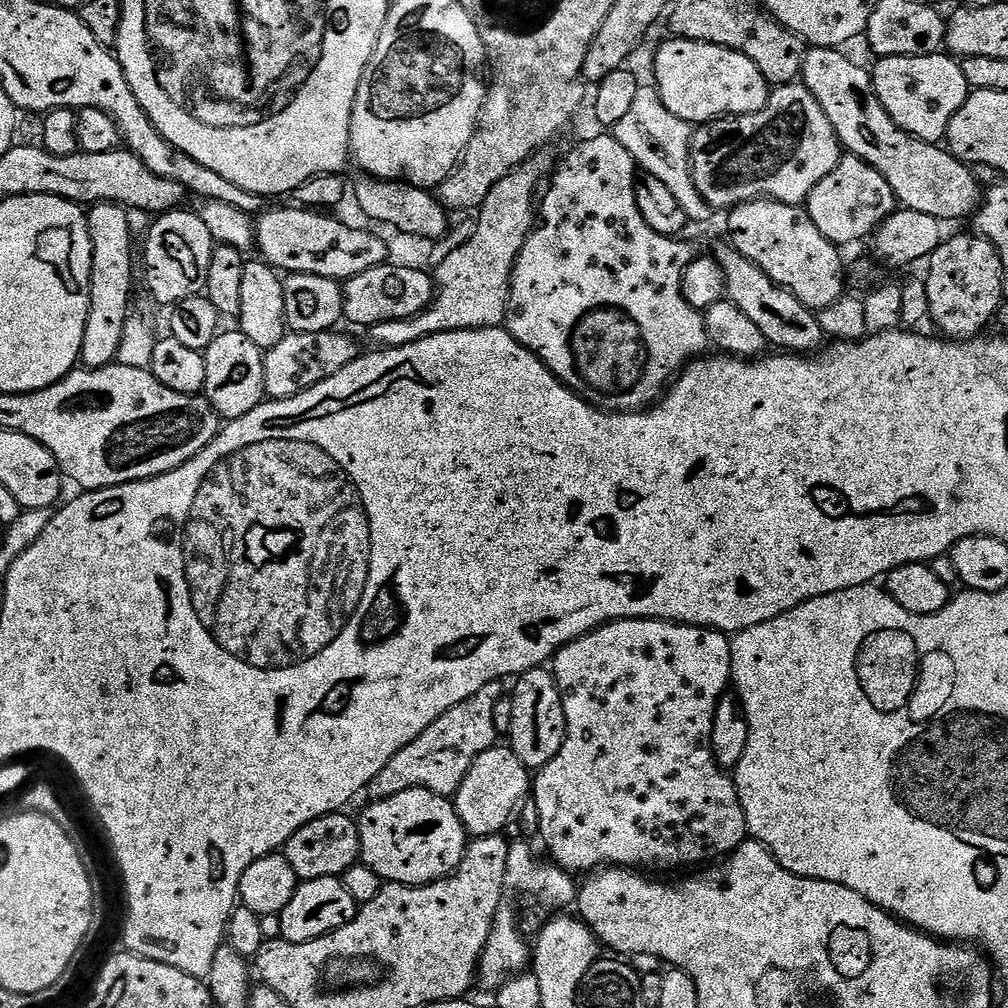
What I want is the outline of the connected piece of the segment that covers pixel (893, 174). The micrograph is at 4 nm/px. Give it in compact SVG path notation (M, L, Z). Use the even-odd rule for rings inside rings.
M811 47L805 53L800 75L804 86L814 94L815 100L822 106L823 112L834 126L841 147L847 153L860 157L868 165L874 166L889 182L897 201L907 211L930 214L930 218L941 222L960 220L963 216L971 217L982 203L982 187L974 180L969 165L963 164L958 157L953 156L947 147L940 144L928 144L902 131L878 101L871 73L842 53L843 51L839 49Z

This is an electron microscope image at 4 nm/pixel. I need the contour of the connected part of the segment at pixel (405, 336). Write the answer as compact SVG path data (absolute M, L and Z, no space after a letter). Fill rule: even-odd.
M548 150L534 153L525 164L518 165L510 175L502 178L502 182L498 182L498 186L494 186L494 190L490 190L490 194L486 194L486 202L482 202L474 220L476 229L472 237L462 246L458 246L458 250L454 250L454 254L449 254L442 263L435 265L432 303L417 316L411 316L409 320L395 320L371 325L372 340L376 343L373 345L397 348L398 346L410 346L410 342L418 342L422 338L443 332L470 330L471 328L499 328L503 325L508 309L512 271L526 238L532 233L532 229L537 223L538 193L554 171L554 160L552 164L550 153L551 151Z

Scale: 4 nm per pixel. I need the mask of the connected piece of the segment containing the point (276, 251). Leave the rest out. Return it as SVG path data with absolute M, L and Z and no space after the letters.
M300 206L291 207L274 210L272 208L255 221L255 247L260 250L259 255L281 273L318 274L322 278L343 282L387 261L386 243L382 242L381 238L376 238L374 234L363 230L350 230L336 219L335 215L325 214L320 210L305 210Z

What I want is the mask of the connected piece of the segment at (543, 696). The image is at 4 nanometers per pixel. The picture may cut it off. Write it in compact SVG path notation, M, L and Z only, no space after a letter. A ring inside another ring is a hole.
M547 667L532 668L523 672L515 681L516 689L511 689L510 699L514 706L514 722L506 733L514 754L529 770L539 770L548 765L562 750L568 733L568 723L564 713L564 700L556 688L556 678Z

